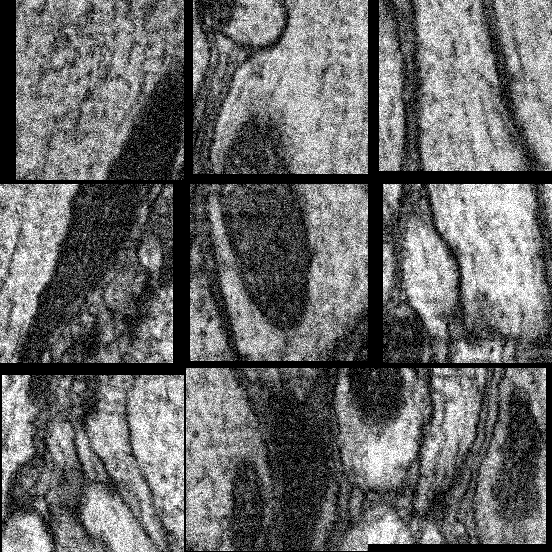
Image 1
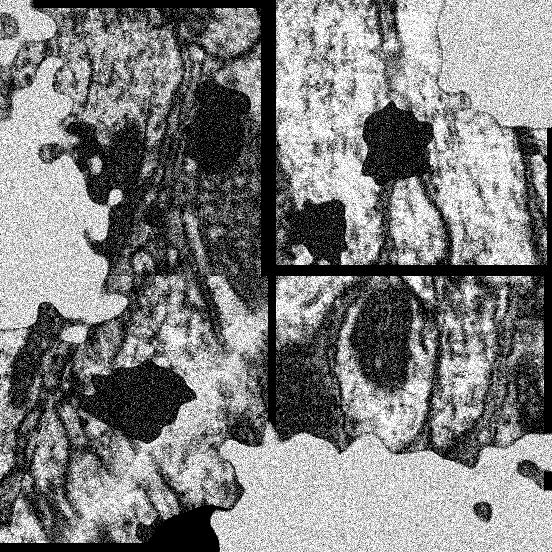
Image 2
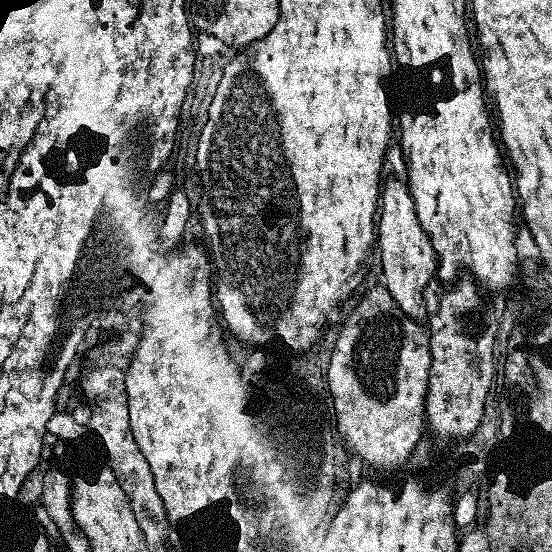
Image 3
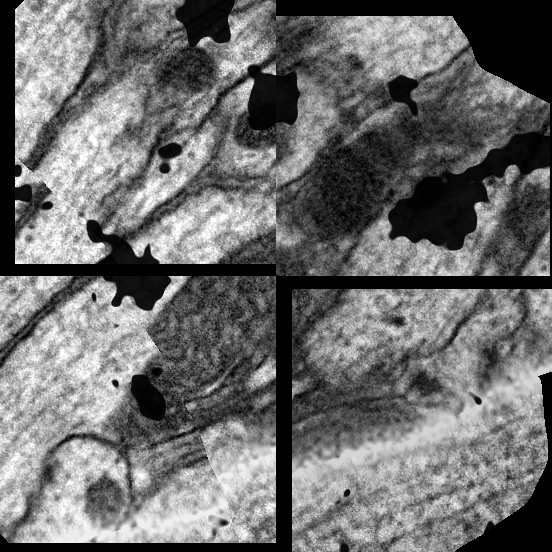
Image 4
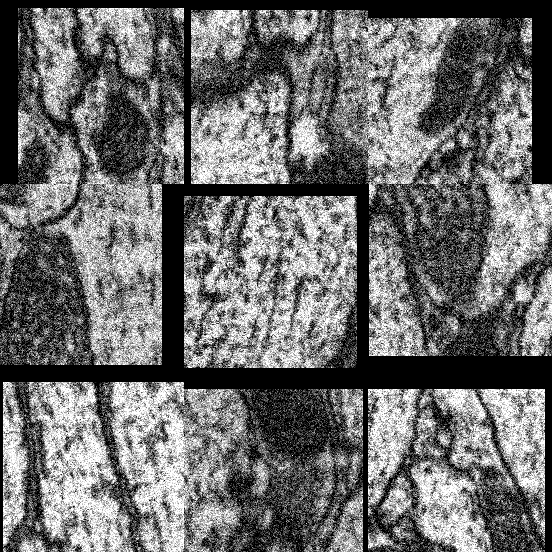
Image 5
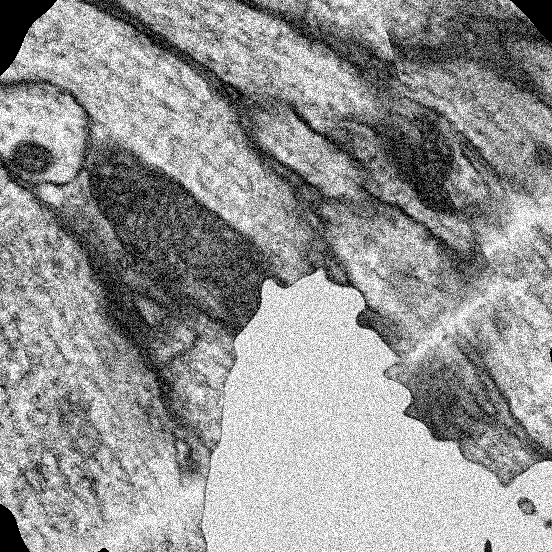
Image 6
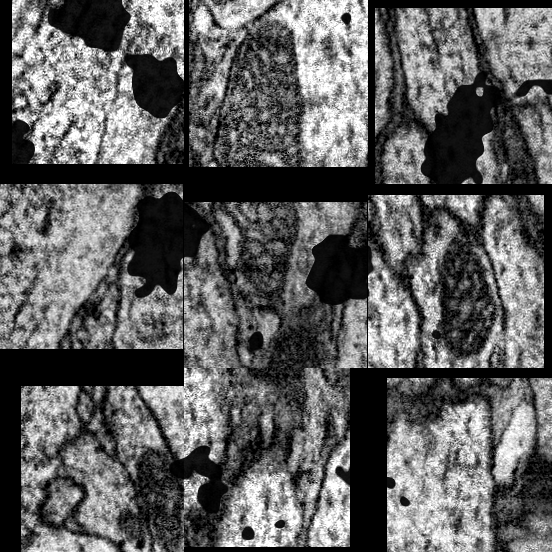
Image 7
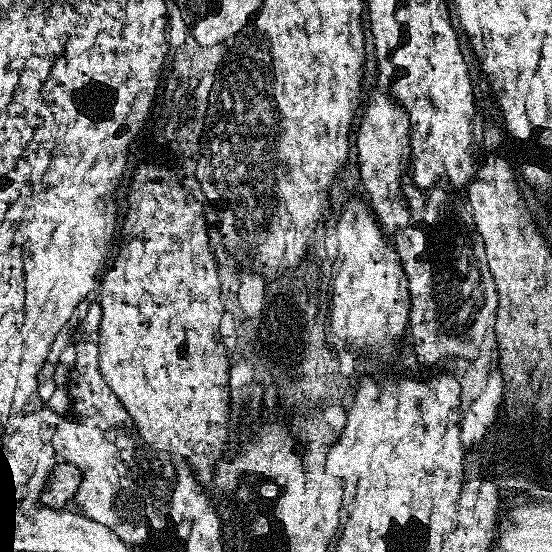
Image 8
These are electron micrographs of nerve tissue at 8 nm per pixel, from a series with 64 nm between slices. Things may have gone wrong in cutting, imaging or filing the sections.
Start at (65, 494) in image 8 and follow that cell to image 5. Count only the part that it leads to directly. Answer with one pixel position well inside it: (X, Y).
(400, 499)

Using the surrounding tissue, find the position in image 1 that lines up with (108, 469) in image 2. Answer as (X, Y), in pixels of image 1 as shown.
(118, 489)

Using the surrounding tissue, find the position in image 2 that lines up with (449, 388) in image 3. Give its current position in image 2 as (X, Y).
(455, 361)

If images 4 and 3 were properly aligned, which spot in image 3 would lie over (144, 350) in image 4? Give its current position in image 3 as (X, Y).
(301, 126)

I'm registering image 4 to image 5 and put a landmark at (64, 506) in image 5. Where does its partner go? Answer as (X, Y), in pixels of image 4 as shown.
(75, 254)

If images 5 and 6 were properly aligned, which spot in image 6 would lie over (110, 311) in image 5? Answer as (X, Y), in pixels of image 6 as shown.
(196, 169)

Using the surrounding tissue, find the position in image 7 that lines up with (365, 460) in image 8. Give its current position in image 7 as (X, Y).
(400, 472)

